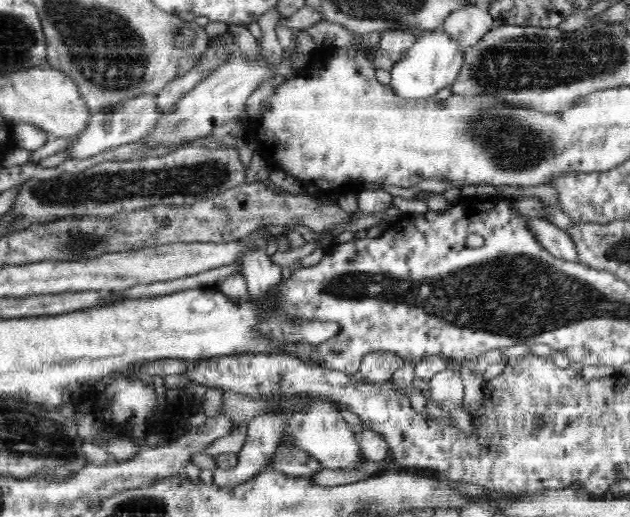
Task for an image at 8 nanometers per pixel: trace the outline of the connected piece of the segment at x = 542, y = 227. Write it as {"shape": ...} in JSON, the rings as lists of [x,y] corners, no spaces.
{"shape":[[[536,215],[534,221],[530,221],[530,225],[534,225],[534,229],[538,229],[538,237],[542,237],[542,245],[546,245],[546,249],[550,249],[552,255],[564,261],[571,261],[573,264],[580,264],[576,244],[568,232],[548,223],[546,218],[542,219],[540,215]]]}

